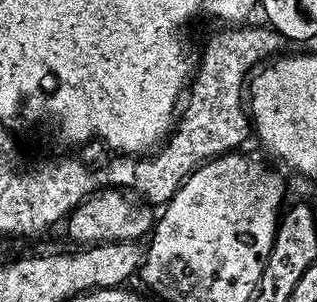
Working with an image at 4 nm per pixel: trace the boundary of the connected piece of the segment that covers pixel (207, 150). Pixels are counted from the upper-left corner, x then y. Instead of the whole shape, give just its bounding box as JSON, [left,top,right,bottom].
[105,25,283,204]

